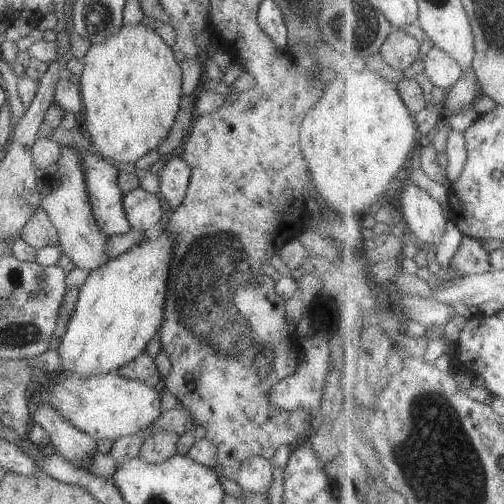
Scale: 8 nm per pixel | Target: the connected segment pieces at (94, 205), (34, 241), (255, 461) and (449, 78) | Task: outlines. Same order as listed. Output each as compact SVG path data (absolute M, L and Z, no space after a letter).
M74 144L67 146L71 146L74 154L80 159L79 165L84 177L87 199L89 200L94 222L98 225L98 228L109 237L123 235L125 232L128 232L130 225L127 223L123 211L123 195L119 192L119 188L117 187L117 168L114 168L97 153L91 154L89 150L78 148Z
M40 207L35 208L35 212L20 229L20 238L35 251L48 245L58 245L58 233Z
M250 457L241 464L236 483L244 492L265 495L272 483L272 472L265 458Z
M433 47L424 58L424 71L435 87L445 92L450 90L462 79L463 68L453 56L438 47Z

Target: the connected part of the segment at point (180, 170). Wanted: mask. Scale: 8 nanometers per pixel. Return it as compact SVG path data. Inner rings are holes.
M177 156L164 158L163 169L158 172L159 192L172 211L178 208L186 196L190 180L190 168Z

